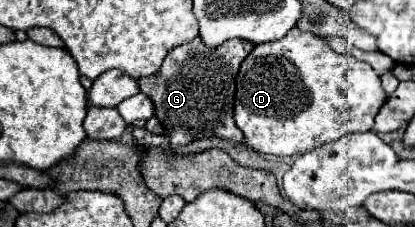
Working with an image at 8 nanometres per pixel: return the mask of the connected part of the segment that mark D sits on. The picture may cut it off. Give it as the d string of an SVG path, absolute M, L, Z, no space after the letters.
M292 28L284 38L276 42L256 44L250 56L242 62L236 76L234 122L244 132L244 144L248 148L260 154L294 156L340 140L346 134L372 130L374 118L380 112L384 100L386 92L380 84L380 76L368 62L360 62L354 56L338 54L328 48L322 38Z

